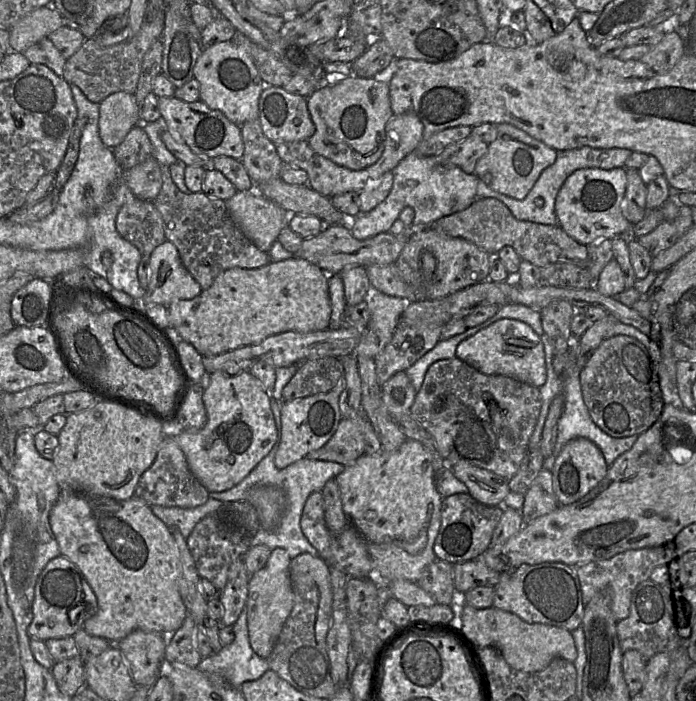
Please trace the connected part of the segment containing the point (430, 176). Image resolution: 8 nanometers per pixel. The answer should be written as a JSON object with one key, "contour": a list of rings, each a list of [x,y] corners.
{"contour":[[[415,152],[407,155],[392,170],[393,184],[387,198],[367,213],[358,214],[351,223],[350,234],[357,240],[366,240],[380,233],[389,232],[404,208],[410,207],[415,216],[410,231],[428,228],[436,220],[468,208],[477,198],[479,179],[466,174],[458,167],[444,167],[435,162],[434,156],[421,156]]]}

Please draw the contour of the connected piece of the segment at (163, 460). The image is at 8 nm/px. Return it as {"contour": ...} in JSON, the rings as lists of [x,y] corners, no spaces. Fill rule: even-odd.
{"contour":[[[174,437],[163,439],[155,461],[139,479],[135,496],[146,501],[150,506],[194,508],[203,505],[209,497],[208,490],[191,472],[186,457]]]}

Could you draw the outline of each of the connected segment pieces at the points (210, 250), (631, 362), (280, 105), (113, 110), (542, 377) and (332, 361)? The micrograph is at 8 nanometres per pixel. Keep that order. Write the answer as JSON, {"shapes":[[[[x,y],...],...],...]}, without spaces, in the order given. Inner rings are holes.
{"shapes":[[[[159,164],[162,187],[153,204],[162,216],[166,240],[176,246],[183,265],[202,290],[209,288],[224,270],[234,267],[254,269],[271,262],[268,253],[258,249],[235,225],[225,201],[204,192],[181,192],[171,178],[169,166]]],[[[630,336],[604,339],[580,371],[579,379],[591,419],[612,437],[643,433],[658,420],[664,409],[659,378],[649,353],[642,343]]],[[[266,85],[259,97],[259,116],[264,135],[273,143],[308,140],[315,132],[307,98],[287,92],[283,87]]],[[[116,92],[99,103],[99,136],[108,148],[119,145],[131,128],[140,123],[140,108],[134,94]]],[[[503,318],[462,341],[456,358],[486,375],[502,375],[540,388],[546,382],[546,363],[541,337],[524,322]]],[[[336,357],[302,361],[283,388],[281,403],[327,393],[337,385],[343,375],[343,364]]]]}

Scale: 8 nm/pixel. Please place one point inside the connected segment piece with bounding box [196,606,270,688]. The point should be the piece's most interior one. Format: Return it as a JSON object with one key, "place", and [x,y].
{"place":[235,663]}

